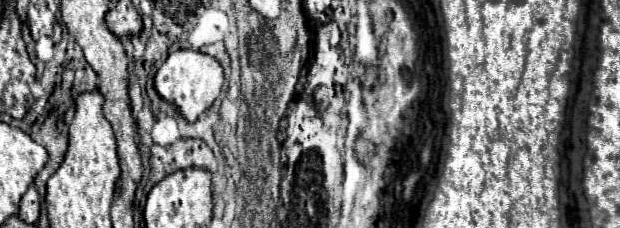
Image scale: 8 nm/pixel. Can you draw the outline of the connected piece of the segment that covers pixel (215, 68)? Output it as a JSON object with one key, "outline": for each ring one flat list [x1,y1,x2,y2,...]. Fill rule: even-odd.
{"outline":[[183,48,171,52,169,58,163,62,163,66,157,70,155,88,163,100,173,102,189,122,195,122,219,96,223,80,225,80,223,66,219,64,217,58,199,50]]}

